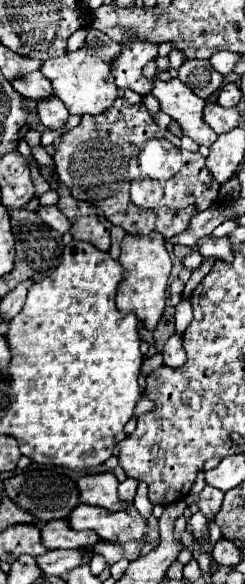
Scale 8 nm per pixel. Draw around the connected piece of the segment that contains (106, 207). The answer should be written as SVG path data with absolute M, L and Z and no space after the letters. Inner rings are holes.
M117 98L115 106L111 106L111 110L105 110L103 114L97 114L97 116L83 116L75 128L65 132L55 142L57 152L55 152L53 160L55 160L57 176L71 190L71 194L77 200L95 204L97 208L103 210L103 214L107 216L107 220L111 224L121 226L125 232L149 234L155 230L155 232L163 234L165 238L171 238L187 228L193 214L209 208L217 200L219 184L203 182L203 194L197 198L195 204L191 204L183 210L175 210L169 206L159 206L155 210L143 210L137 204L129 204L129 182L139 178L139 164L137 164L139 148L143 148L153 138L169 140L177 147L180 147L181 144L181 140L177 136L173 136L169 130L157 126L142 102L130 104L125 98Z

